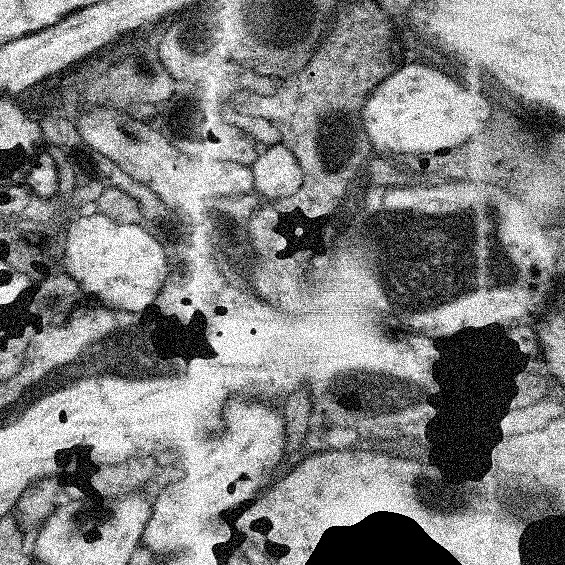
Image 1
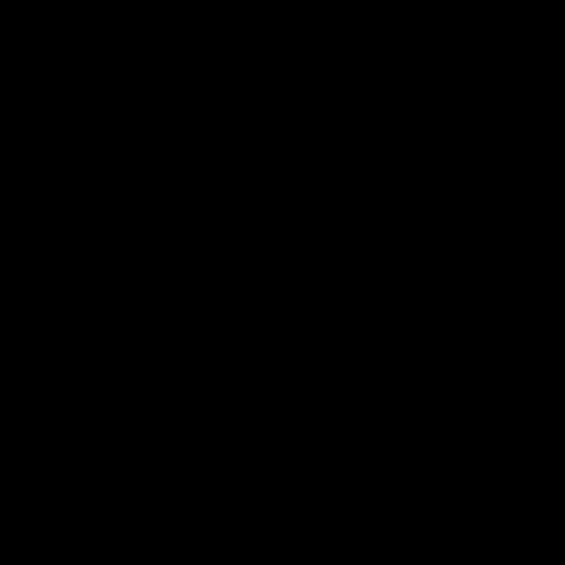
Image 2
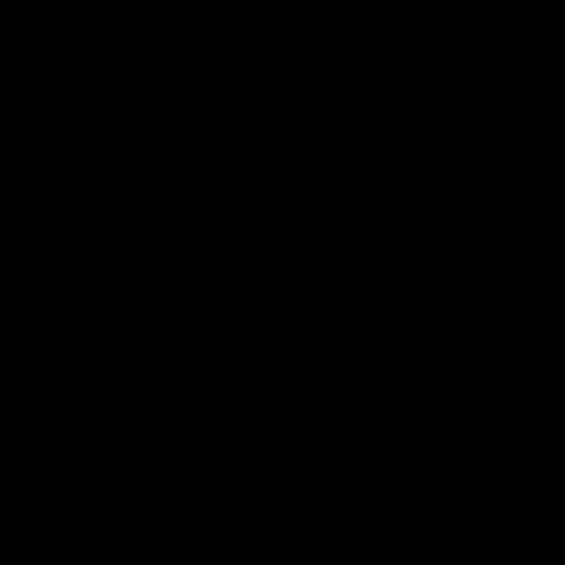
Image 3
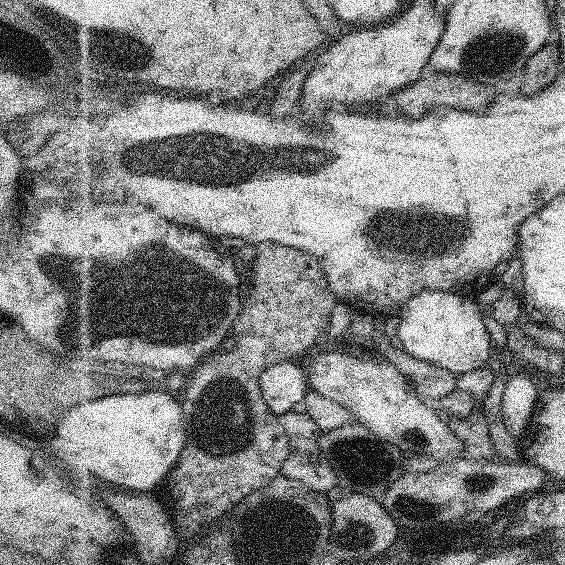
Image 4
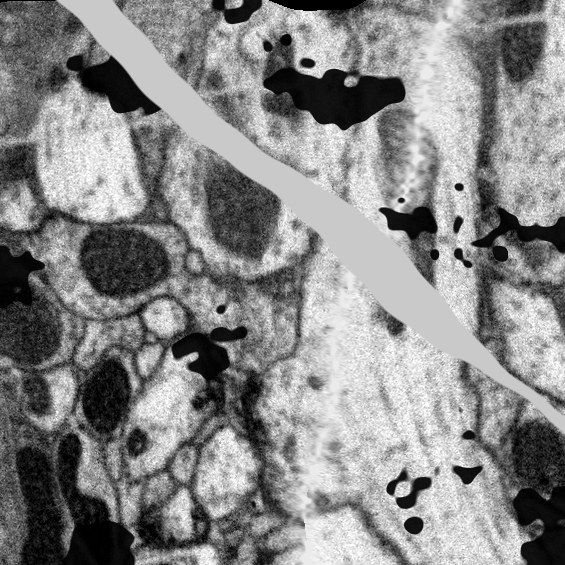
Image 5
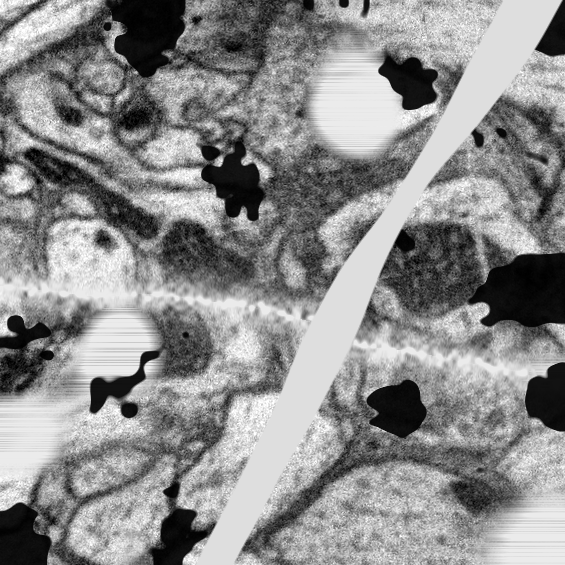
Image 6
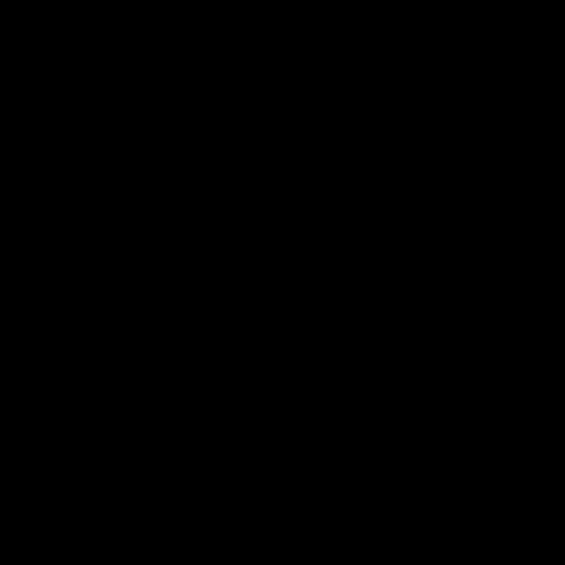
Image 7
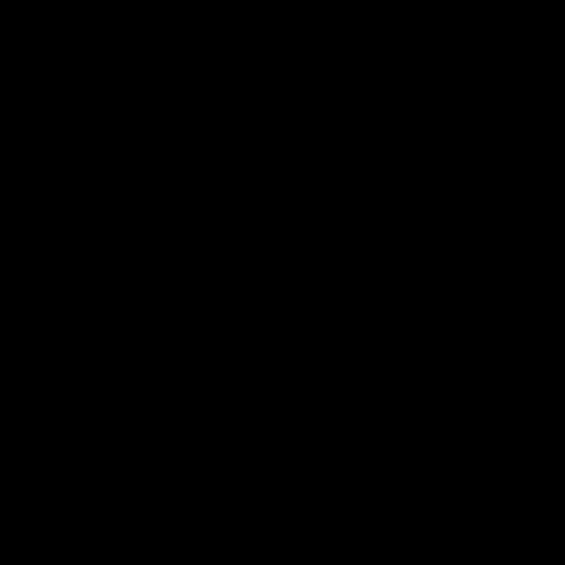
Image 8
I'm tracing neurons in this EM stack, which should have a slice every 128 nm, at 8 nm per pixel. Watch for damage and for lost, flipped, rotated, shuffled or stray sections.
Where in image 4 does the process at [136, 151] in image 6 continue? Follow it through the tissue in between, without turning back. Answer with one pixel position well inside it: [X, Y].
[329, 415]

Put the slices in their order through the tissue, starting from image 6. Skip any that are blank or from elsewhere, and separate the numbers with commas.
6, 1, 4, 5

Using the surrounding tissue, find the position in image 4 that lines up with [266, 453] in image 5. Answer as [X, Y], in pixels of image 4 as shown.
[420, 295]

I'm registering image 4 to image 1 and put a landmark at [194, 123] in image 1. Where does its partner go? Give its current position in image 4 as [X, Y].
[368, 456]

